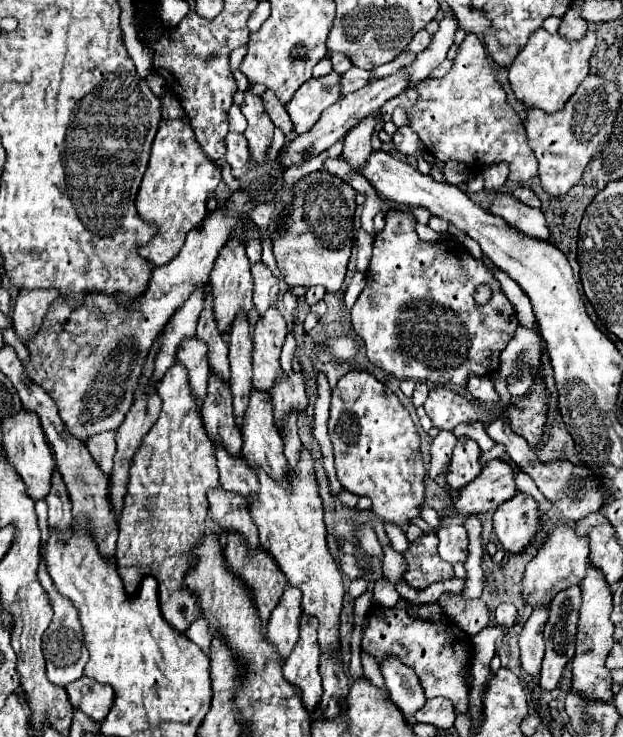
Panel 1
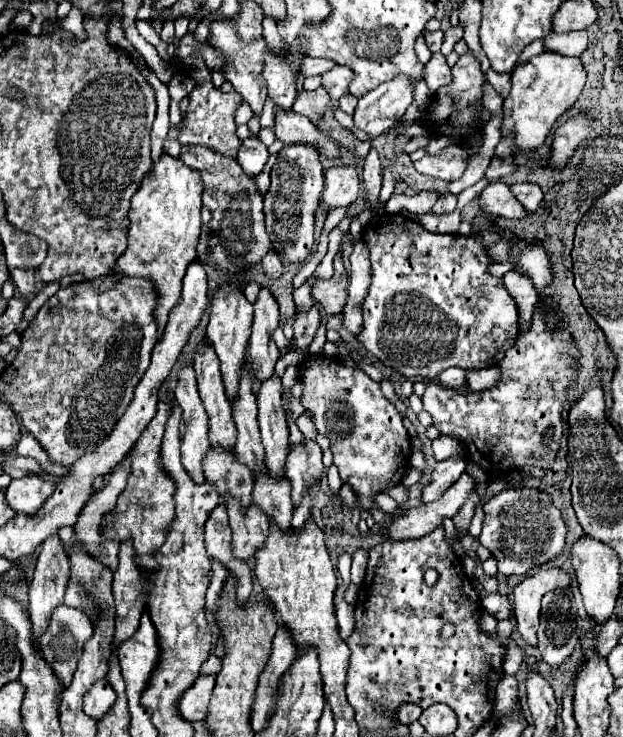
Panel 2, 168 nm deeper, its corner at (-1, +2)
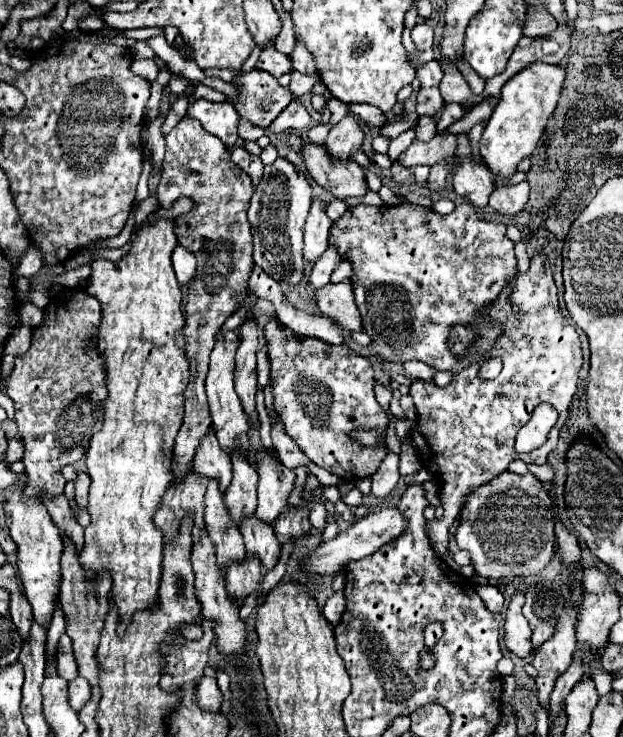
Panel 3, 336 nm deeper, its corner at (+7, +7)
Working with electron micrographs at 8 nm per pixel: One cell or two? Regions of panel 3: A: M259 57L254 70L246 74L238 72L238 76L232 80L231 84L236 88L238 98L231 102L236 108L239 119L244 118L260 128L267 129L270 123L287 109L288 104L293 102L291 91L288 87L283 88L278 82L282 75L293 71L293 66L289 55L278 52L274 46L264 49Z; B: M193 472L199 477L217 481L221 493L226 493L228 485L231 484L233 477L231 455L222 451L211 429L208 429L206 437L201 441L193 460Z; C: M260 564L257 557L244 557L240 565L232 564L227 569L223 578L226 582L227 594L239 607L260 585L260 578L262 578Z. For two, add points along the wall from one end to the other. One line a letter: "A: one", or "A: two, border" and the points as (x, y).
A: two, border (254, 69), (261, 69), (277, 79)
B: one
C: one

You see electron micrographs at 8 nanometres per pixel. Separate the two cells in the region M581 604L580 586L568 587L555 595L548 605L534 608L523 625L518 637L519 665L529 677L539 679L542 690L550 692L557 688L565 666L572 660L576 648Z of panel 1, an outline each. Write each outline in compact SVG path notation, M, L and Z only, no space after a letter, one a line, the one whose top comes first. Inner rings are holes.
M571 586L561 590L549 603L547 623L544 626L544 642L546 648L539 677L539 685L542 690L550 692L557 688L565 666L572 660L576 648L581 604L582 594L580 586Z
M549 604L536 607L526 619L518 637L519 665L532 679L539 679L545 653L544 626L547 623Z

